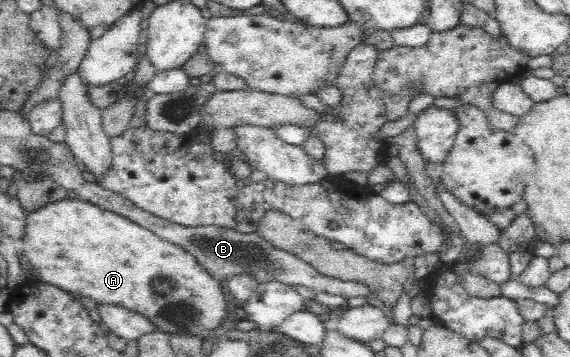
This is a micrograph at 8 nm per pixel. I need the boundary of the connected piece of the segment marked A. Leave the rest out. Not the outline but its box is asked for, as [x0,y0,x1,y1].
[18,198,226,340]

